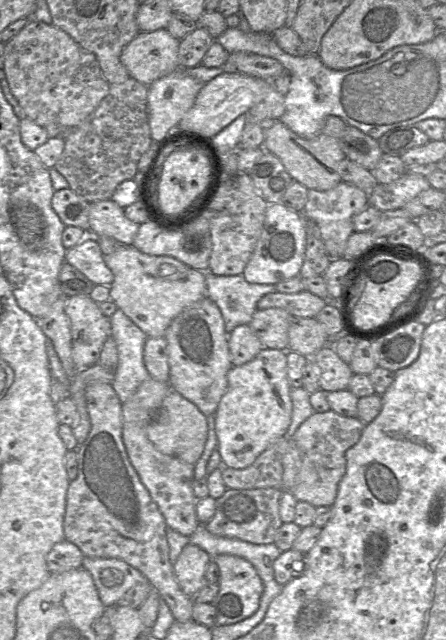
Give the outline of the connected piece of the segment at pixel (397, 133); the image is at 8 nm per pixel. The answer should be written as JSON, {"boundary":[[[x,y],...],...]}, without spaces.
{"boundary":[[[401,126],[389,130],[378,139],[384,155],[401,157],[411,148],[425,145],[429,137],[416,126]]]}

